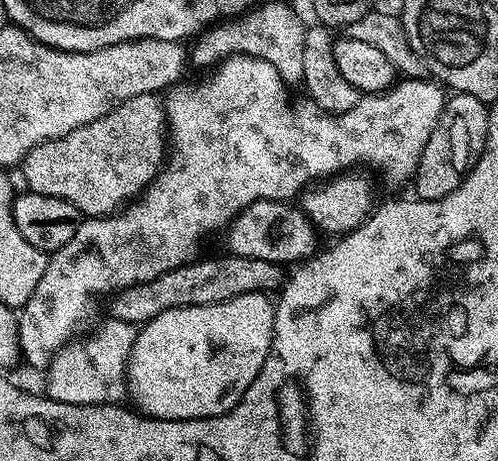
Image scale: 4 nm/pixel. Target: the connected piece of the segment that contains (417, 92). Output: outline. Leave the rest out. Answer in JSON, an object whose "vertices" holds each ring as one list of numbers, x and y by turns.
{"vertices":[[228,56,226,60,222,60,206,76,209,77,202,84,185,84,186,82,181,82,168,89,167,95,169,97,166,95,163,103,165,105,167,140,171,145,171,155,156,178,154,178,152,184,132,203,122,207,120,211,112,216,82,219,79,230,75,230,71,242,67,242,67,246,63,246,49,256,49,265,43,270,43,278,39,278,39,286,35,286,35,294,31,294,31,298,26,302,25,307,20,309,17,317,17,341,21,343,20,355,31,367,41,368,41,370,48,369,57,351,64,348,67,343,65,324,83,323,96,310,97,296,112,297,115,292,121,292,125,288,142,284,148,280,154,280,156,276,167,270,178,268,198,259,197,247,200,246,201,240,207,239,212,232,219,231,218,233,220,233,222,230,228,229,229,221,251,202,256,200,292,201,294,198,300,197,301,193,314,182,324,181,330,176,336,176,339,172,353,170,361,166,357,164,366,164,369,168,378,168,381,171,382,178,389,184,408,185,417,172,419,158,423,158,423,146,427,146,427,142,443,114,447,99,446,89,436,79,401,78,383,92,362,95,351,110,340,114,330,114,321,109,314,100,308,98,302,98,302,100,297,100,292,104,289,101,290,89,287,87,285,79,279,74,279,70,275,70,275,66,271,66,271,62,260,60,254,56]]}

